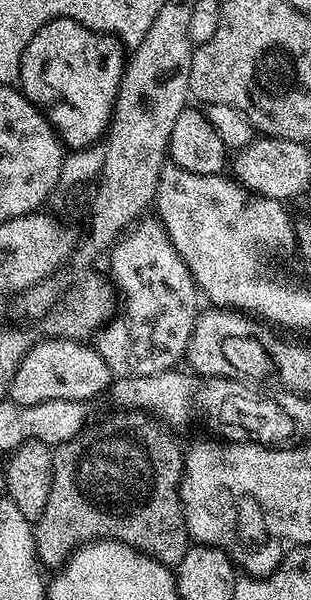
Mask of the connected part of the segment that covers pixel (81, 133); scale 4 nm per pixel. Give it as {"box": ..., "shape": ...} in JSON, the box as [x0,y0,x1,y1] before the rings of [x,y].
{"box":[18,20,127,149],"shape":[[[53,20],[34,35],[24,50],[18,71],[20,90],[45,112],[46,119],[67,149],[90,148],[103,139],[110,127],[110,115],[114,112],[116,94],[127,63],[123,45],[115,37],[93,32],[75,20]]]}

